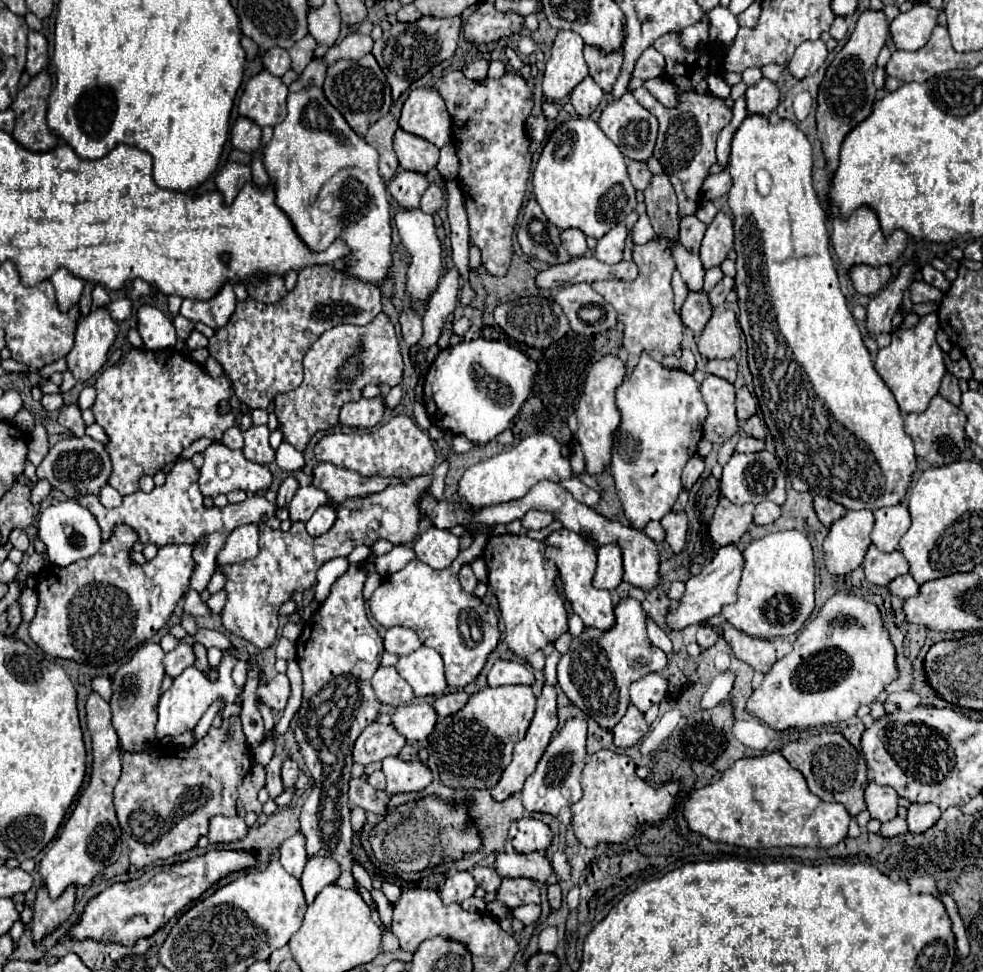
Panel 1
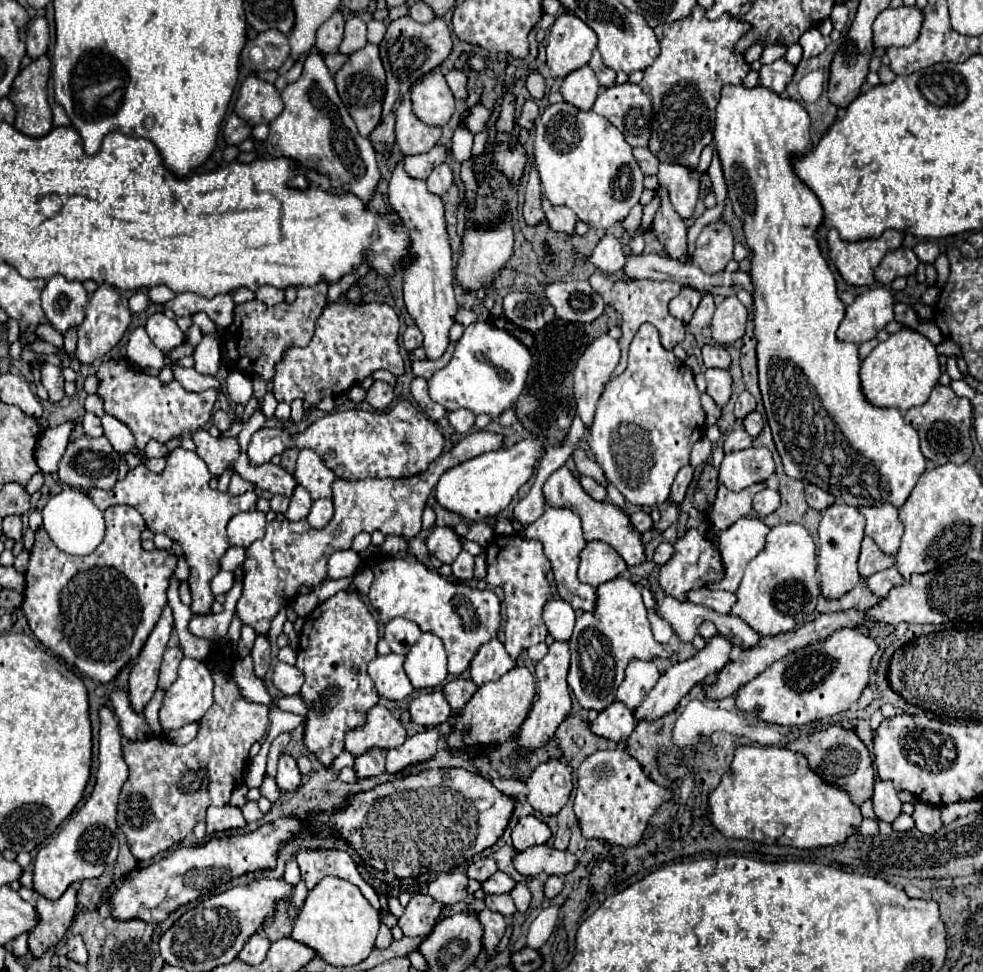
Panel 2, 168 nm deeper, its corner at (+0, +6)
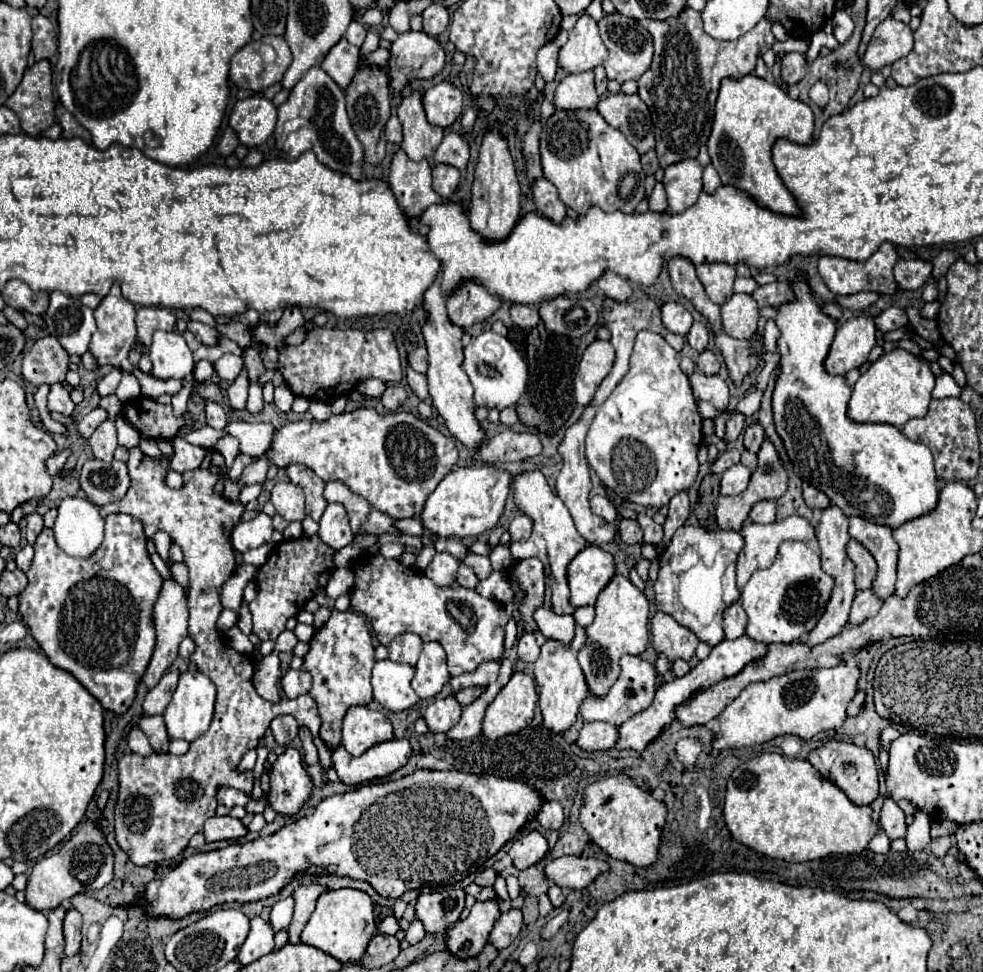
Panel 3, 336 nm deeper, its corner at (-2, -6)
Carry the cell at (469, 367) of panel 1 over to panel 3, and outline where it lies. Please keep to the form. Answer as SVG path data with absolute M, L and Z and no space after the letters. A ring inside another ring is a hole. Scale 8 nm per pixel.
M484 331L464 349L462 369L468 373L474 385L474 407L486 409L506 409L516 405L520 395L526 391L528 381L528 365L524 357L516 351L516 347L502 335L494 331Z

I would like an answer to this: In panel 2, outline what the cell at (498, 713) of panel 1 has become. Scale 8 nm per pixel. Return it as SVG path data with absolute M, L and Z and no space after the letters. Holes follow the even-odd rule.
M514 667L498 681L484 683L476 695L466 703L466 707L458 713L454 723L454 733L446 737L448 749L464 749L472 747L472 743L504 743L512 731L518 731L524 723L532 699L536 693L536 681L526 667Z

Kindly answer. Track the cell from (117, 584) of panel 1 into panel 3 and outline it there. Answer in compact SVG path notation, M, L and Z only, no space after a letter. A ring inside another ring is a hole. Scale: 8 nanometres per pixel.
M108 515L106 537L100 549L88 559L74 559L58 549L52 529L42 529L34 543L34 551L32 567L26 573L28 587L19 595L19 599L28 599L28 609L22 615L22 621L30 627L32 637L52 665L72 673L104 709L124 713L136 697L136 685L140 683L154 651L156 631L152 615L162 589L162 577L146 551L142 523L130 515Z

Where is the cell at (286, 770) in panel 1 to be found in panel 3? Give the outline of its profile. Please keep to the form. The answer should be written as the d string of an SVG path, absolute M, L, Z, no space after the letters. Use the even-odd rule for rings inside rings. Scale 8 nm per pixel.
M288 747L274 763L270 773L270 807L282 815L296 815L310 797L312 781L306 775L302 757Z

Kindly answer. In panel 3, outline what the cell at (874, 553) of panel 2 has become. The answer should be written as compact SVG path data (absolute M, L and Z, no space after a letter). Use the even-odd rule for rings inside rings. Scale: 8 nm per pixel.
M858 541L848 543L848 555L856 565L856 589L870 589L876 579L876 561Z

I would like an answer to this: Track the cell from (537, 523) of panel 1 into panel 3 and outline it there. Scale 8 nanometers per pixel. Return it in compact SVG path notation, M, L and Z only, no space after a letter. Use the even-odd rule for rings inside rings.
M528 515L514 517L514 521L510 523L510 529L508 529L512 535L512 541L526 541L532 533L532 525L534 525L534 521Z

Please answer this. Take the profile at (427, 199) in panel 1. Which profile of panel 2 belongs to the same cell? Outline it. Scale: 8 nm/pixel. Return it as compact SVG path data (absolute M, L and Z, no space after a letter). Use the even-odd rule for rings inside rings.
M446 163L434 167L432 173L430 173L430 177L426 179L428 191L432 191L432 193L436 193L436 195L444 195L444 193L450 189L452 181L454 181L452 169L450 169Z

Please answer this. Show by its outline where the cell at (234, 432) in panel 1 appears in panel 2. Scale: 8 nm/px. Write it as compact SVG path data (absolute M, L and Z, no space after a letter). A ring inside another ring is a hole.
M218 409L218 411L214 411L214 415L212 415L212 423L214 423L214 425L220 429L220 431L226 431L226 429L230 427L232 419L230 419L230 415L228 415L226 411Z

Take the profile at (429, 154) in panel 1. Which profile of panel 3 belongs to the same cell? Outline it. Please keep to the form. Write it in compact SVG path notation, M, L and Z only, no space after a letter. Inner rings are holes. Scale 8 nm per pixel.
M420 93L404 97L402 105L398 107L398 119L404 129L402 149L406 151L406 155L412 161L430 159L444 135L442 127L434 127L426 121Z

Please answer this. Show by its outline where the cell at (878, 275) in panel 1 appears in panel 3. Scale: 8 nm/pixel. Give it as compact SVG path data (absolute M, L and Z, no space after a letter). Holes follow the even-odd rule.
M924 259L898 261L894 265L894 279L900 289L918 289L930 279L932 263Z

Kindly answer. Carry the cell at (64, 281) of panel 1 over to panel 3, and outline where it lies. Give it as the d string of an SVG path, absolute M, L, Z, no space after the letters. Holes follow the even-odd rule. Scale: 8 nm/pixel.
M60 291L50 293L50 307L44 319L48 333L54 335L70 355L84 355L88 351L96 321L94 311L78 297L68 297Z

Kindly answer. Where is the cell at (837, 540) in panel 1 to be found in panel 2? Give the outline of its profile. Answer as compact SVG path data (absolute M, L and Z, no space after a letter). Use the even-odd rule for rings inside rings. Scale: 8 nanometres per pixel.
M834 503L828 509L822 511L822 521L818 527L818 571L820 571L820 589L822 597L826 599L840 599L848 591L852 591L858 581L860 573L856 567L860 543L864 539L864 517L856 507L850 507L846 503Z

